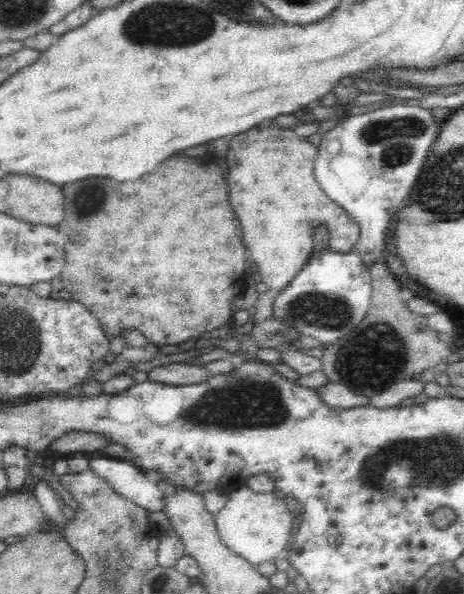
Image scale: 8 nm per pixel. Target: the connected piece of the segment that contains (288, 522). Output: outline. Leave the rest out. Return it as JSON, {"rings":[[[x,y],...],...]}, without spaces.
{"rings":[[[247,486],[239,488],[230,493],[225,506],[214,517],[217,532],[224,544],[227,545],[228,550],[247,560],[253,566],[262,562],[275,562],[293,541],[291,536],[293,536],[293,518],[295,515],[288,509],[286,502],[277,492],[258,493]]]}

